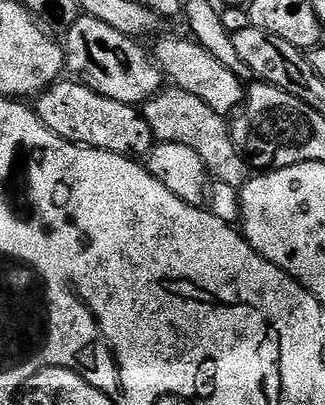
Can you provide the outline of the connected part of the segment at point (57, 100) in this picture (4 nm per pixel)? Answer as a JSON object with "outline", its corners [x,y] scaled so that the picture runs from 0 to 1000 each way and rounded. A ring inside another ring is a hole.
{"outline":[[[175,198],[108,242],[108,274],[145,319],[215,353],[262,358],[268,368],[311,368],[409,393],[452,390],[474,341],[422,262],[302,235],[231,198],[197,198]]]}

